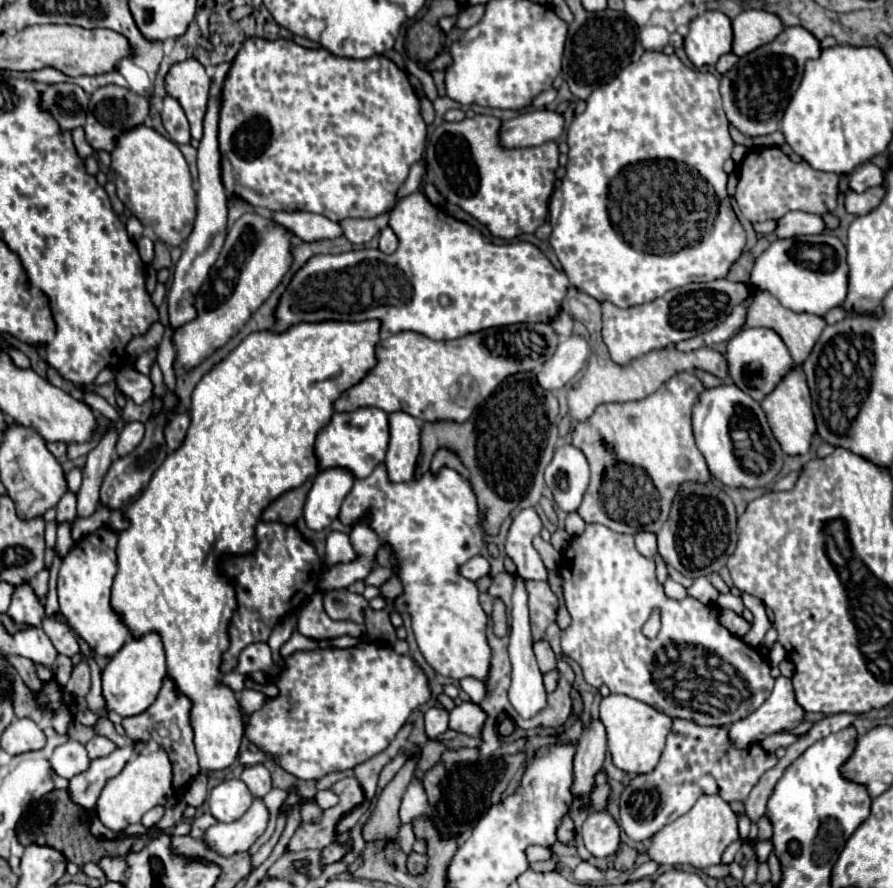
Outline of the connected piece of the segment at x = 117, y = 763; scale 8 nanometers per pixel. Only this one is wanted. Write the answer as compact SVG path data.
M131 741L125 747L117 747L111 755L107 755L103 759L95 759L87 771L75 775L69 783L69 793L71 793L73 801L79 803L81 807L85 807L87 811L91 811L93 805L97 803L105 783L109 779L113 779L115 775L119 775L121 769L125 767L125 763L131 759L133 747L135 747L135 741Z

